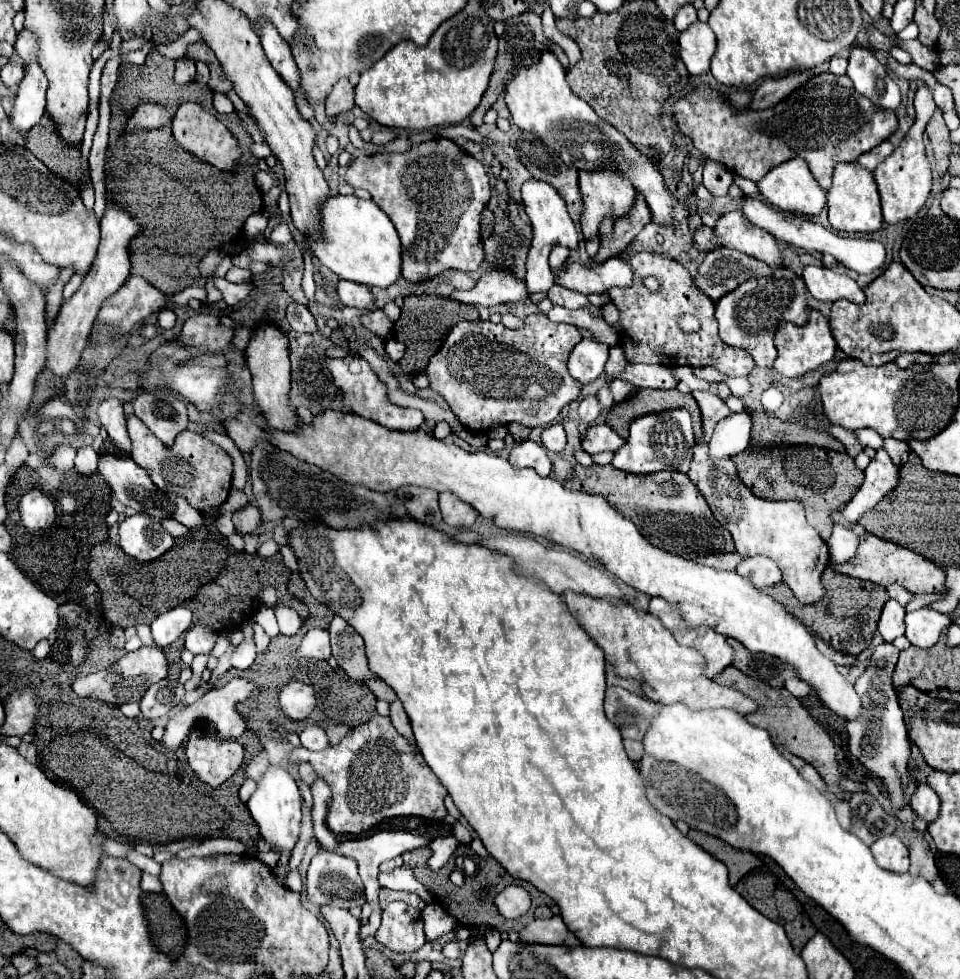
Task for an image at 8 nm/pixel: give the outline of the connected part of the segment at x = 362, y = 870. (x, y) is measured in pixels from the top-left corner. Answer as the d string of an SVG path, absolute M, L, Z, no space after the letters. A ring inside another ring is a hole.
M375 832L373 836L367 836L367 838L359 838L359 840L345 840L339 844L337 848L337 854L343 854L343 856L349 856L353 858L357 864L359 864L359 874L363 878L363 884L365 884L365 900L367 904L371 904L373 912L369 916L369 922L360 929L360 938L363 941L368 936L374 936L381 924L381 906L379 906L379 900L377 900L377 894L381 890L379 884L375 884L375 876L377 876L377 870L379 870L379 864L385 862L385 860L391 860L395 856L401 856L405 852L413 852L413 850L419 850L419 848L425 848L429 846L429 840L423 838L423 836L415 836L415 834L409 834L409 832Z

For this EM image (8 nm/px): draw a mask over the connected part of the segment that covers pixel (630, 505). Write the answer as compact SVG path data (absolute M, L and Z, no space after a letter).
M577 464L573 470L573 480L567 482L565 486L577 492L603 496L613 508L621 510L627 518L631 518L639 532L653 546L667 550L671 554L695 560L707 554L735 552L733 536L715 520L707 500L703 498L699 488L695 488L687 474L665 470L649 476L635 476L613 468L611 464L609 466L593 464L589 468Z

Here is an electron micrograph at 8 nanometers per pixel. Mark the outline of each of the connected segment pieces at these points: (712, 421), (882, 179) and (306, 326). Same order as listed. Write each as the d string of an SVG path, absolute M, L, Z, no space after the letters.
M695 392L693 398L697 400L699 408L701 408L701 418L703 418L703 432L705 432L705 438L703 442L705 444L697 444L697 452L705 452L707 444L709 444L709 438L713 434L713 428L719 420L731 416L733 412L727 408L727 404L715 396L715 394L709 394L709 392Z
M915 120L913 128L907 132L905 138L901 138L899 146L893 150L891 156L887 156L873 172L875 182L879 186L881 206L883 206L883 220L887 224L897 224L901 220L913 218L925 204L929 192L931 192L931 166L923 148L923 130L919 120Z
M297 302L290 303L287 306L287 320L289 320L291 328L301 332L301 334L317 332L317 322L315 322L313 314L309 312L309 308L303 304Z

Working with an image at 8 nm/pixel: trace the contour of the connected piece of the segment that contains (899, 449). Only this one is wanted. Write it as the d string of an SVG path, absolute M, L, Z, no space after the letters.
M887 438L887 440L883 440L883 450L891 456L895 466L901 466L901 464L907 462L907 456L909 456L907 442L901 442L901 440L895 440L895 438Z

